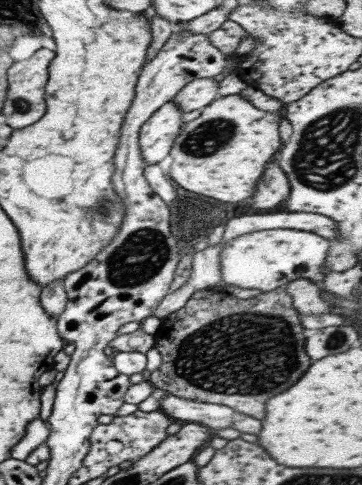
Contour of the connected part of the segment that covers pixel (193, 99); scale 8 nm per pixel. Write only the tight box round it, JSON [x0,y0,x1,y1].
[171,78,218,113]

